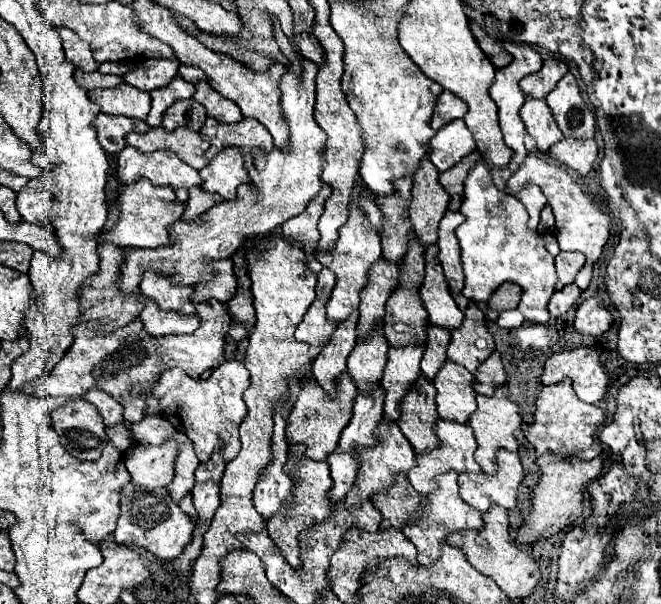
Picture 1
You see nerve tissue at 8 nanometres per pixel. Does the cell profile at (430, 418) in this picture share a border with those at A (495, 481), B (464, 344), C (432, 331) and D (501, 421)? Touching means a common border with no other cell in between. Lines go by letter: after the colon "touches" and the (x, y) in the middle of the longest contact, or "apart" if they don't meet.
A: apart
B: apart
C: touches (426, 376)
D: apart

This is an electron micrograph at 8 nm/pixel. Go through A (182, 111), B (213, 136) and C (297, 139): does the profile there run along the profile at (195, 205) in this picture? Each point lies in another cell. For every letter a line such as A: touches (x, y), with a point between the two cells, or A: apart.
A: apart
B: apart
C: touches (202, 215)

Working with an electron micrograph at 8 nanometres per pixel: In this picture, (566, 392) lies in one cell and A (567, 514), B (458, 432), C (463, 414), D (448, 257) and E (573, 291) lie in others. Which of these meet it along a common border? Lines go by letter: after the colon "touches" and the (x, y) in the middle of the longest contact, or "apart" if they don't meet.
A: touches (569, 458)
B: apart
C: apart
D: apart
E: apart

